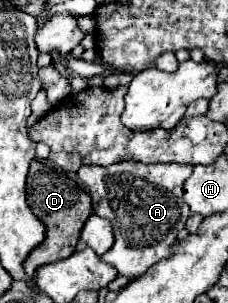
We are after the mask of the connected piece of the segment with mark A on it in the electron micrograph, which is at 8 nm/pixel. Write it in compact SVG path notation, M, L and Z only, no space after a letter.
M122 161L108 167L82 165L78 175L88 187L94 213L108 219L114 229L116 243L102 257L114 265L120 275L136 279L154 263L170 255L170 247L178 237L180 225L186 225L190 207L182 197L182 185L190 177L192 167L180 163L136 163Z

